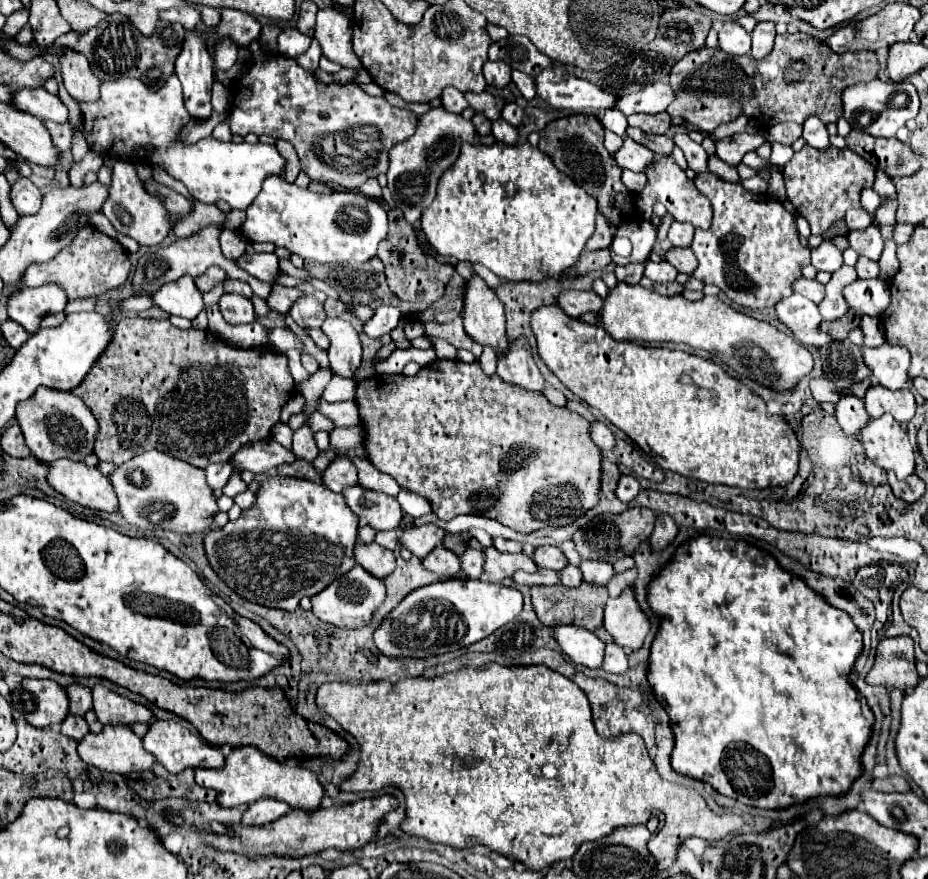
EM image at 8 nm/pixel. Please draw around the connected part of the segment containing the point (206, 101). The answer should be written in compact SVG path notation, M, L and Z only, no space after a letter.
M186 31L184 47L176 59L176 75L184 89L188 113L196 119L208 119L212 113L210 91L214 83L214 61L198 31Z

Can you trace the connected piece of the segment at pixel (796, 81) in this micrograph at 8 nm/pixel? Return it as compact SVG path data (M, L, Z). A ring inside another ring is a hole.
M784 33L776 37L774 49L764 59L752 59L750 55L734 57L720 47L702 47L698 51L690 51L684 55L670 71L670 87L676 91L676 99L670 103L668 113L672 117L684 117L694 127L718 127L722 123L734 121L742 113L764 119L766 125L774 125L780 121L796 121L804 123L808 115L820 117L822 123L834 123L842 117L842 101L840 95L848 85L860 81L872 81L878 75L878 59L872 51L858 53L834 53L822 43L804 33Z

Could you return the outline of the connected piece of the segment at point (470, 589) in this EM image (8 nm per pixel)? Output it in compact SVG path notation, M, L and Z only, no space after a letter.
M448 579L424 585L408 593L374 631L376 647L390 659L428 659L468 647L498 627L510 623L522 611L522 593L498 583L476 579Z

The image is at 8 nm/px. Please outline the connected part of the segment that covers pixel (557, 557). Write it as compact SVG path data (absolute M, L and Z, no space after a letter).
M542 545L534 551L534 563L538 567L546 567L546 569L554 569L554 571L560 571L568 565L564 553L558 549L558 547L552 547L552 545Z

